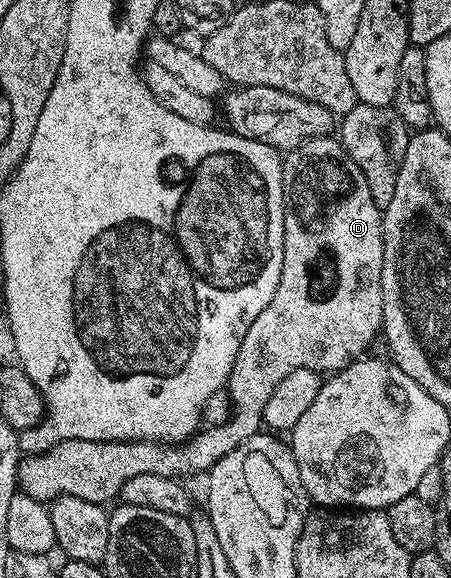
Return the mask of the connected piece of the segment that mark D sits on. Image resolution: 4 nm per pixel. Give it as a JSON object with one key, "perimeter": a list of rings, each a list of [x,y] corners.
{"perimeter":[[[338,138],[310,139],[302,143],[297,149],[286,152],[283,159],[283,224],[285,225],[285,233],[283,234],[281,281],[277,281],[277,293],[273,293],[273,301],[269,301],[269,305],[265,305],[265,309],[261,309],[261,313],[257,313],[257,321],[253,321],[253,325],[249,325],[245,337],[240,342],[237,361],[233,361],[233,369],[231,370],[230,377],[227,379],[225,388],[228,397],[231,399],[232,409],[228,420],[216,427],[204,426],[184,443],[154,443],[153,441],[129,441],[128,443],[125,441],[101,441],[98,443],[97,441],[89,441],[88,439],[66,439],[60,443],[54,443],[45,453],[26,456],[20,462],[17,487],[22,494],[44,501],[68,495],[69,497],[81,497],[85,501],[107,505],[110,504],[109,501],[111,498],[114,500],[118,496],[119,490],[125,485],[125,481],[129,481],[133,477],[138,477],[144,473],[157,473],[161,477],[178,480],[182,480],[184,478],[183,475],[200,474],[199,476],[202,476],[204,473],[210,471],[213,465],[217,465],[217,461],[221,461],[221,457],[233,453],[233,449],[237,449],[237,445],[249,441],[249,437],[260,434],[261,428],[264,426],[263,414],[265,413],[265,405],[269,405],[269,397],[273,397],[273,389],[277,389],[277,385],[281,385],[281,381],[285,381],[285,377],[289,377],[289,373],[293,373],[293,369],[313,369],[320,373],[342,371],[352,361],[360,358],[366,352],[363,350],[375,338],[377,340],[380,338],[383,330],[383,298],[381,297],[383,213],[380,207],[373,201],[373,196],[369,194],[369,185],[365,182],[365,173],[361,173],[361,169],[357,169],[353,157],[349,157],[349,153]]]}

